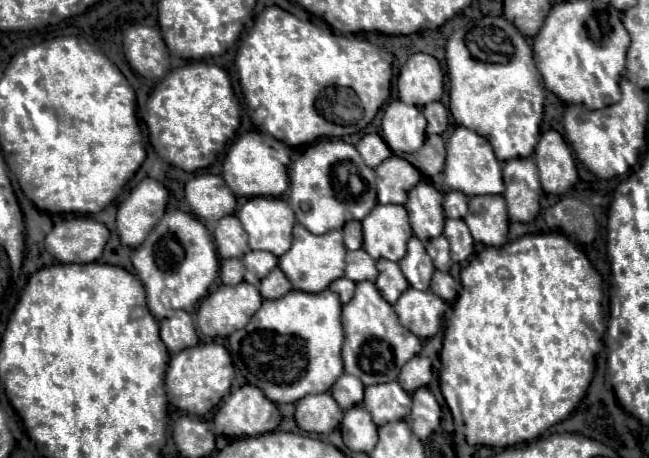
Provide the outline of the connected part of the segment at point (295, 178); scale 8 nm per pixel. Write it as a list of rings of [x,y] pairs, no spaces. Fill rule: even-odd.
[[[321,139],[321,141],[317,141],[317,143],[313,143],[295,163],[293,163],[293,167],[291,167],[291,185],[289,185],[288,191],[288,199],[284,198],[272,198],[271,199],[281,199],[281,201],[285,201],[289,207],[291,207],[291,211],[293,211],[293,215],[295,215],[295,224],[299,223],[305,225],[311,233],[315,233],[315,235],[323,235],[323,233],[327,233],[327,231],[333,231],[333,229],[343,229],[343,225],[347,223],[347,221],[351,221],[351,219],[357,219],[357,221],[361,221],[375,205],[377,205],[377,183],[375,183],[375,171],[371,169],[371,167],[367,167],[365,163],[363,163],[363,159],[361,159],[361,155],[359,155],[359,151],[355,149],[355,145],[349,145],[349,143],[345,143],[345,141],[341,141],[341,139]]]

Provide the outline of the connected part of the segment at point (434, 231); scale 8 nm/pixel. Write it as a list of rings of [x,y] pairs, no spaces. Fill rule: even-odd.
[[[421,181],[411,189],[409,201],[405,203],[413,233],[421,239],[433,239],[443,233],[445,215],[443,215],[443,197],[441,193],[427,181]]]

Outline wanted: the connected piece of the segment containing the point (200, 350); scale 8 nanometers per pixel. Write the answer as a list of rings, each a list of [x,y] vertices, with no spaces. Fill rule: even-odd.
[[[199,343],[197,347],[183,349],[171,357],[169,367],[167,367],[165,387],[167,387],[169,403],[177,409],[191,413],[191,415],[205,415],[229,391],[233,375],[235,375],[233,363],[231,363],[231,357],[223,345]]]

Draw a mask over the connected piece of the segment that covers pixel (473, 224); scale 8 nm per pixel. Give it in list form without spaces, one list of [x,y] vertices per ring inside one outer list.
[[[503,195],[469,197],[469,213],[465,223],[475,241],[483,245],[505,245],[509,233],[509,219]]]

